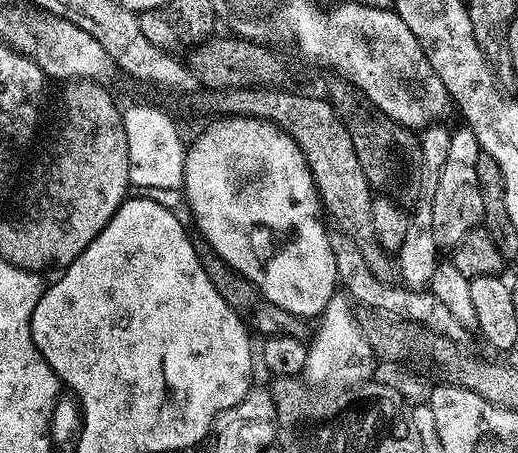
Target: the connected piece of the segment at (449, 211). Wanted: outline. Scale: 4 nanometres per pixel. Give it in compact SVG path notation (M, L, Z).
M467 126L455 129L450 138L450 155L446 158L446 166L442 166L442 174L438 178L438 190L430 194L432 208L432 233L441 249L455 248L470 230L481 227L484 218L482 206L482 190L478 186L478 154L481 152L478 138Z

